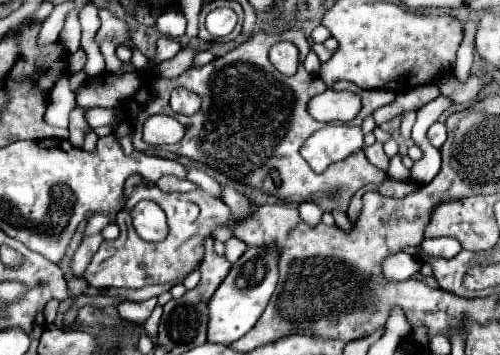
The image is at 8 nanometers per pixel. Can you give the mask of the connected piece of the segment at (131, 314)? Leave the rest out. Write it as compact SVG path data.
M151 297L151 299L141 301L141 303L123 301L121 305L117 305L117 311L119 311L119 313L121 313L121 317L123 317L123 319L127 319L127 321L145 323L145 321L147 321L147 317L151 315L155 305L157 305L157 297Z

